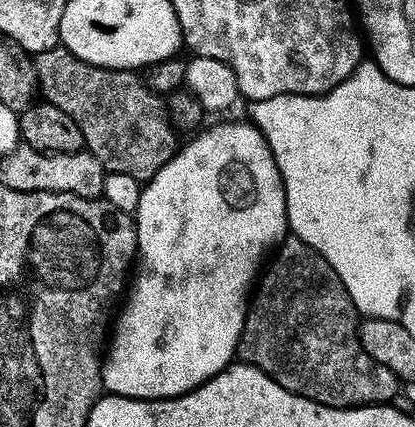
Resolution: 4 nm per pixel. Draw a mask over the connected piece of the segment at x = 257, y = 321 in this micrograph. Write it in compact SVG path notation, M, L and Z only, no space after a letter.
M296 237L286 238L276 255L277 260L270 265L269 272L267 267L252 292L251 302L245 312L243 333L237 342L236 358L267 373L267 377L283 385L283 389L328 407L392 404L396 400L393 398L397 395L398 377L391 373L391 369L387 369L387 365L379 365L375 357L363 349L359 312L343 281L339 281L335 269L331 269L331 265L315 249Z

